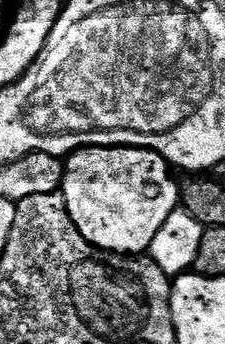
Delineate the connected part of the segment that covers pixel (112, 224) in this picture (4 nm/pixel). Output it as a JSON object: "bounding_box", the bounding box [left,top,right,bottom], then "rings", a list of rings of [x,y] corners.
{"bounding_box":[61,147,181,255],"rings":[[[81,147],[64,160],[65,176],[61,182],[61,195],[67,201],[67,213],[71,213],[71,221],[75,221],[75,229],[89,242],[92,247],[98,247],[100,251],[114,251],[117,255],[140,255],[148,252],[155,241],[155,233],[163,231],[163,221],[173,218],[174,211],[178,210],[181,198],[181,187],[173,180],[174,172],[169,162],[159,153],[149,151],[145,147]]]}

